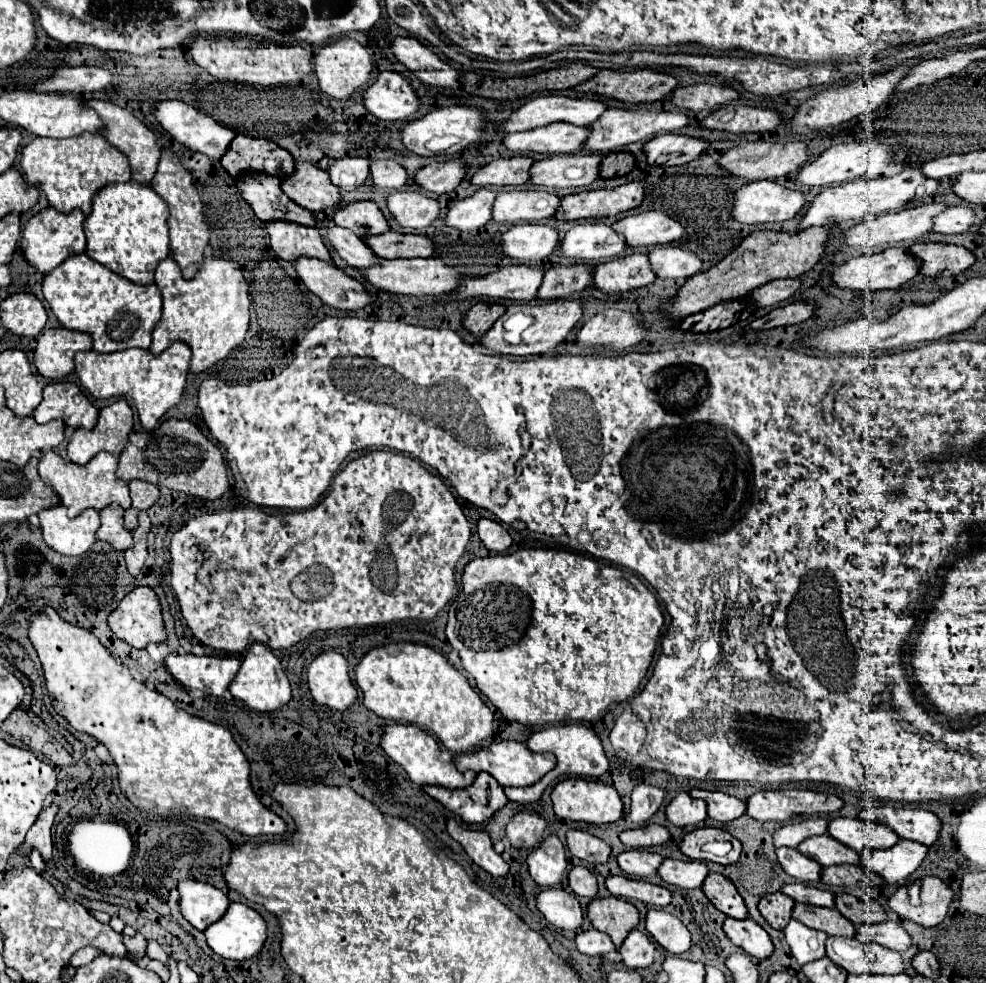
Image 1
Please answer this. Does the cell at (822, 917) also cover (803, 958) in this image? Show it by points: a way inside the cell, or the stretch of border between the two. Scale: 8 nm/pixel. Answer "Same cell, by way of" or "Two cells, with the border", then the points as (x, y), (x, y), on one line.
Two cells, with the border (792, 919), (799, 920), (808, 928), (821, 930), (829, 935)

